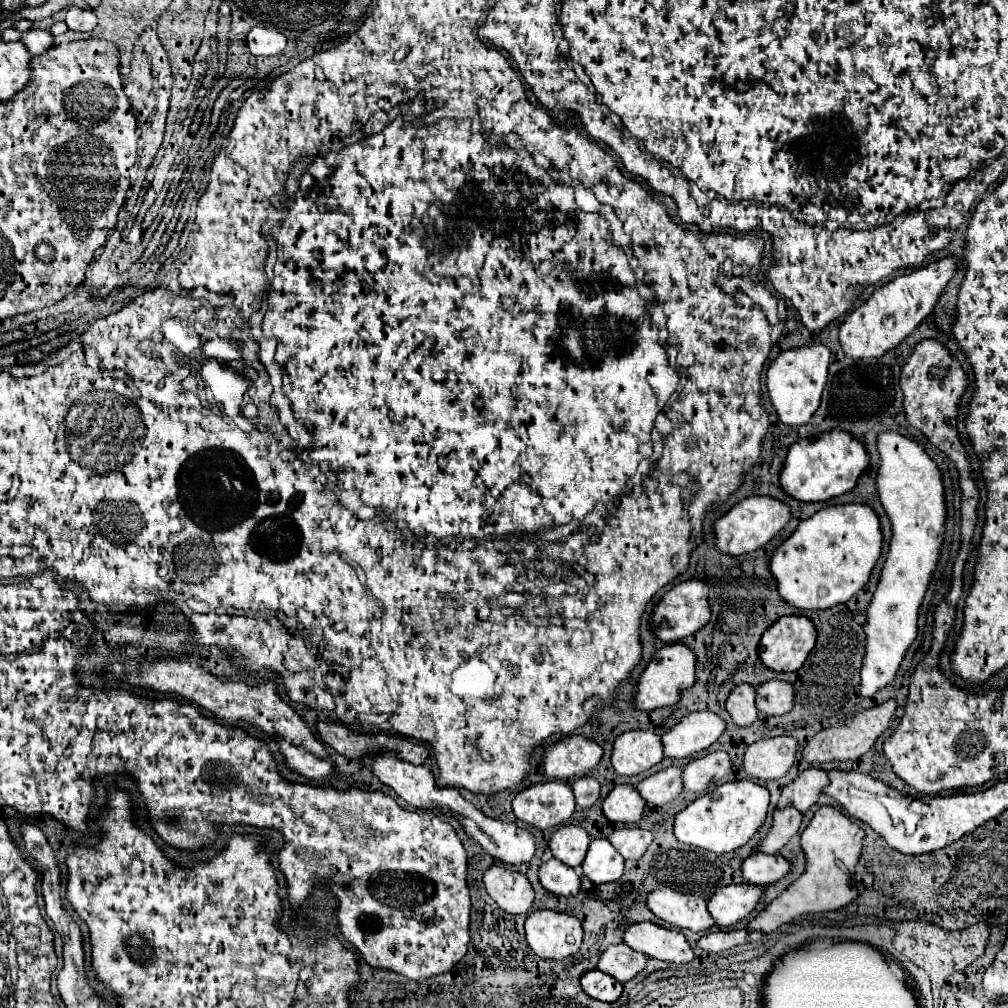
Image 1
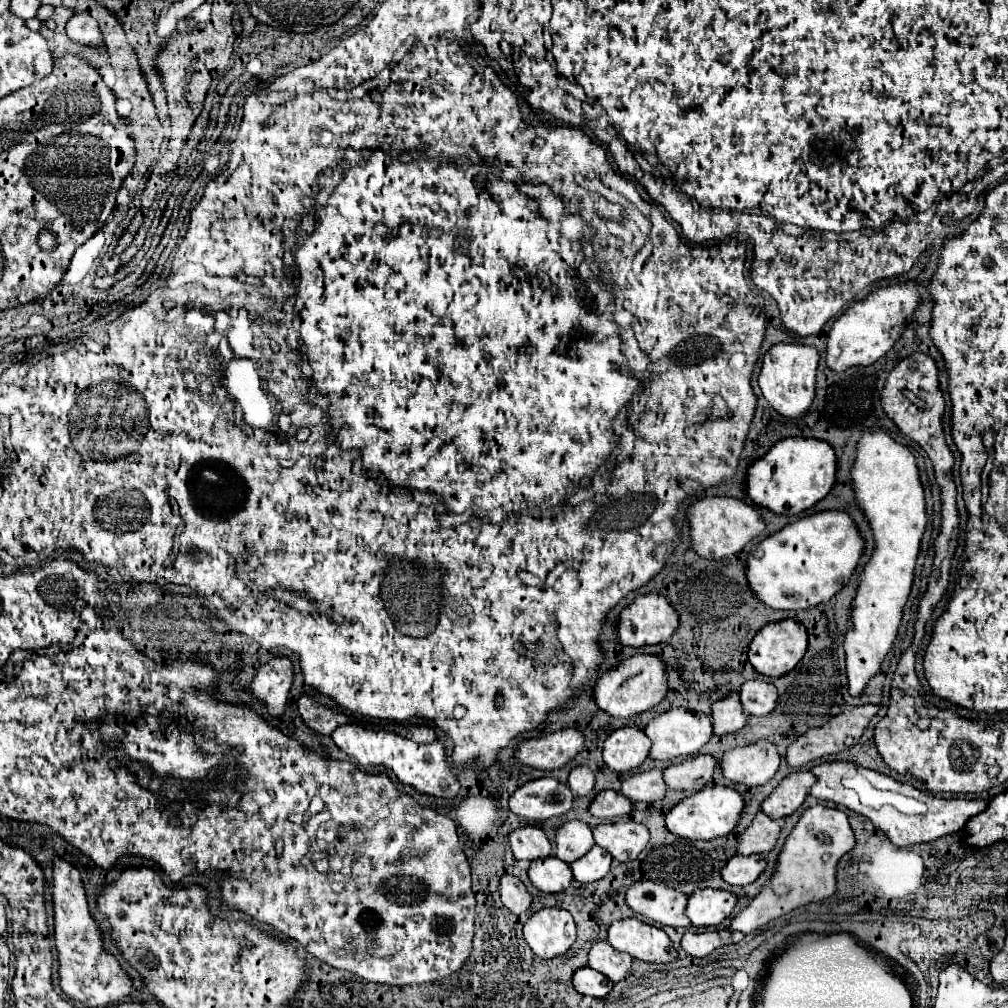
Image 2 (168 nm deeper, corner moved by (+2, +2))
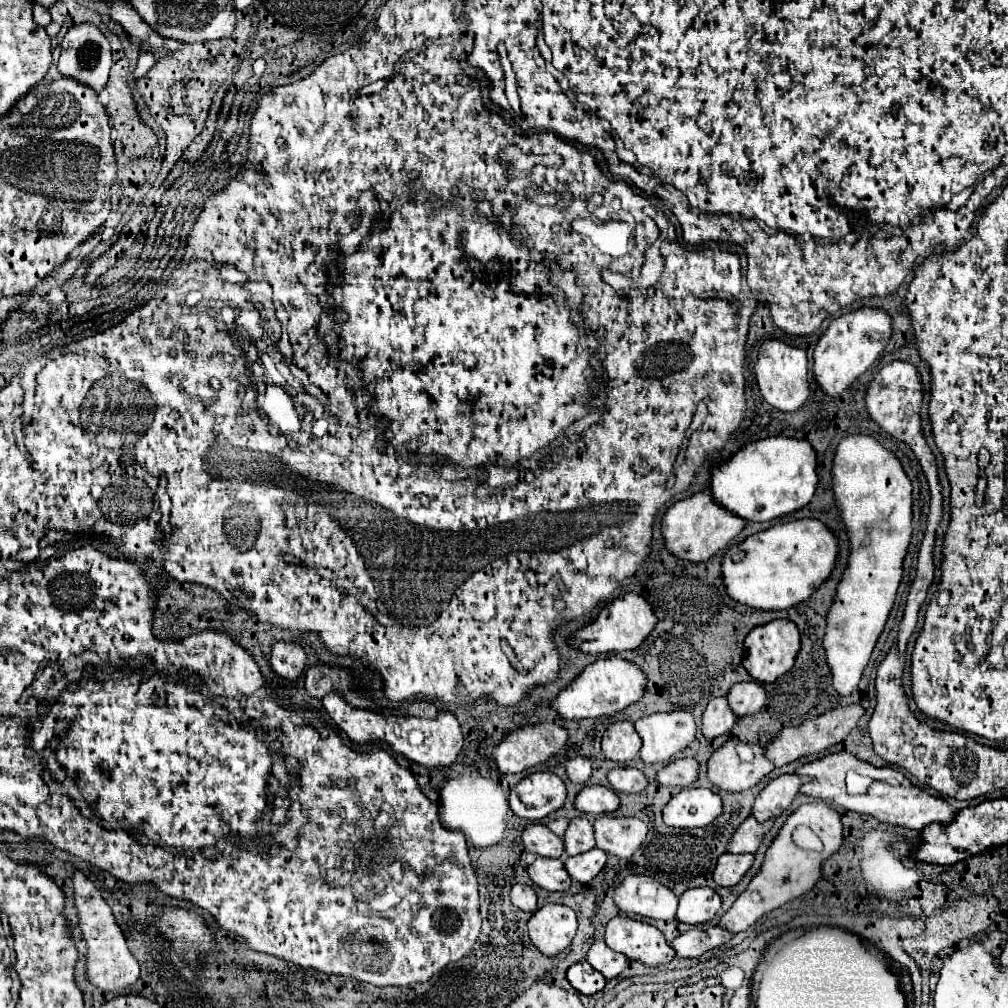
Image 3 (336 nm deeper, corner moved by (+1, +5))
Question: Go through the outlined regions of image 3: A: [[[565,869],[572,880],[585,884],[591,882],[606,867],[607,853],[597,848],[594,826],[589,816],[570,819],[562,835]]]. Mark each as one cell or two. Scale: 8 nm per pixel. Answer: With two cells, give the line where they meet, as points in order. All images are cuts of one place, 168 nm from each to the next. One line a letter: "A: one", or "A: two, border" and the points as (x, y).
A: two, border (595, 845), (584, 852), (568, 856), (564, 860)

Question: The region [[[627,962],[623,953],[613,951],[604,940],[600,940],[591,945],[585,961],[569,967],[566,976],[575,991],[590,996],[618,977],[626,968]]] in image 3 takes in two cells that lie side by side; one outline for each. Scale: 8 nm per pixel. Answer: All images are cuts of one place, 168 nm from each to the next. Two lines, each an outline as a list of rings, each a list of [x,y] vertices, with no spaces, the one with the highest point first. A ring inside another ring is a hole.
[[[604,940],[591,945],[586,954],[586,960],[593,969],[602,973],[607,982],[618,977],[628,962],[623,953],[610,949]]]
[[[587,960],[571,965],[566,976],[571,987],[582,995],[593,995],[604,989],[608,983],[602,973],[593,969]]]

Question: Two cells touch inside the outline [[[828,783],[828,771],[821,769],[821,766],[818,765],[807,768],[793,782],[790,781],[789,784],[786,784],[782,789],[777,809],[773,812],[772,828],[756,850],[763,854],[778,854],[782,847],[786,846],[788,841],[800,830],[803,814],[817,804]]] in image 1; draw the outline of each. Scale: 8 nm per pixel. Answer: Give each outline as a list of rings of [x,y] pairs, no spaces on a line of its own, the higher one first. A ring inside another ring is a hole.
[[[811,766],[804,770],[799,774],[798,777],[789,784],[784,786],[782,789],[782,794],[780,795],[780,799],[777,805],[777,809],[786,809],[788,807],[796,808],[802,815],[809,811],[815,804],[817,804],[818,800],[823,793],[824,788],[829,783],[828,771],[821,769],[821,766]]]
[[[796,808],[776,809],[774,819],[767,836],[757,846],[757,851],[763,854],[778,854],[783,846],[788,844],[793,836],[800,830],[802,815]]]

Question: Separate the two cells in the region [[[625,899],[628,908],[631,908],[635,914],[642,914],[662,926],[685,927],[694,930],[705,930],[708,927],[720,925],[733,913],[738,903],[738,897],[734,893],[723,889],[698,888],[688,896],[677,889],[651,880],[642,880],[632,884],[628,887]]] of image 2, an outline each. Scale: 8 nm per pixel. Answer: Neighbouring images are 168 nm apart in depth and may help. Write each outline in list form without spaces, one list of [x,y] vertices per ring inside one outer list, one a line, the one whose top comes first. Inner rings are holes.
[[[651,880],[635,882],[625,895],[626,904],[635,914],[672,928],[691,928],[686,917],[688,895]]]
[[[698,888],[688,896],[686,917],[691,928],[705,930],[720,925],[734,911],[738,897],[723,889]]]

